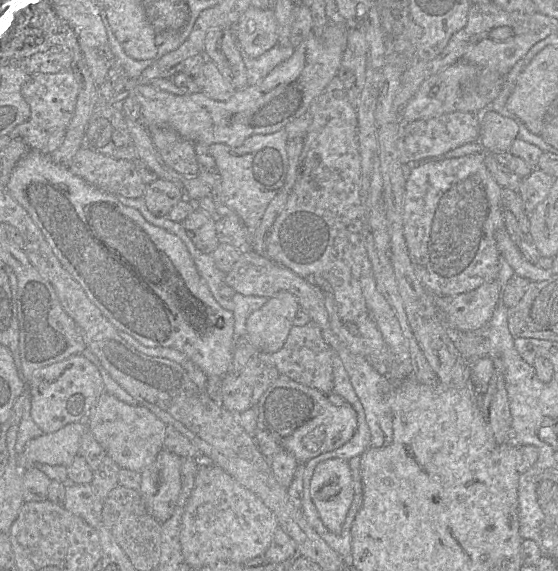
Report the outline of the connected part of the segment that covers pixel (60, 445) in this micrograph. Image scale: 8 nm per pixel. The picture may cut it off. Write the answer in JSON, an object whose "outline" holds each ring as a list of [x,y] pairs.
{"outline":[[[85,422],[72,423],[28,441],[24,450],[16,454],[16,465],[21,471],[38,463],[68,467],[78,455],[84,429]]]}

